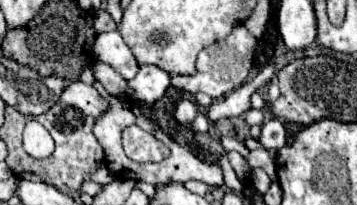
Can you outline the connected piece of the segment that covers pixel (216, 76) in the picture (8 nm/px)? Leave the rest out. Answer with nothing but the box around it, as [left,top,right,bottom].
[172,24,256,98]

